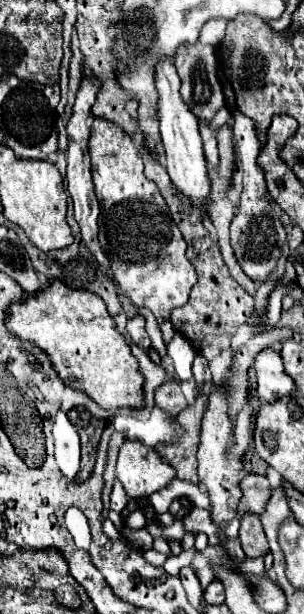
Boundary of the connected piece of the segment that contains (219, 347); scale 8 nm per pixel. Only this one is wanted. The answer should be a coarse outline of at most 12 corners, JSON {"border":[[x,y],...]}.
{"border":[[147,160],[187,242],[197,284],[171,322],[199,354],[231,348],[255,300],[221,258],[165,166]]}

